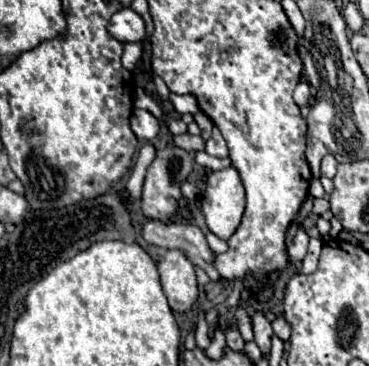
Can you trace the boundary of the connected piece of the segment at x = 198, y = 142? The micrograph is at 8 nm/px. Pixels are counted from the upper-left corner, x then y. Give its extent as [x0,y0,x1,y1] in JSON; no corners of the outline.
[173,133,205,151]

